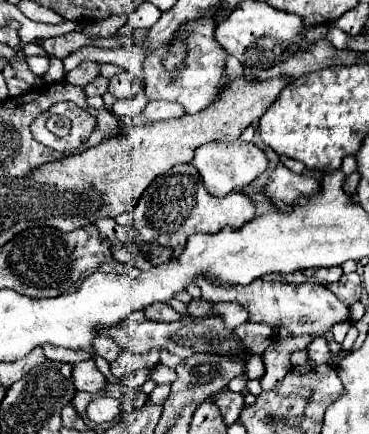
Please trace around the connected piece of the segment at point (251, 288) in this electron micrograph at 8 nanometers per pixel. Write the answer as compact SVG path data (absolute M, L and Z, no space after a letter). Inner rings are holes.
M195 279L195 283L203 291L203 299L209 303L239 303L249 311L249 323L263 323L273 329L277 339L289 339L297 335L313 335L313 337L331 337L331 329L337 323L349 323L353 325L349 317L349 307L345 303L339 303L335 295L319 283L305 281L301 285L293 283L279 283L279 281L263 281L255 279L249 285L235 285L235 287L223 287L223 285L211 285L205 279ZM299 321L307 321L311 325L301 325Z

